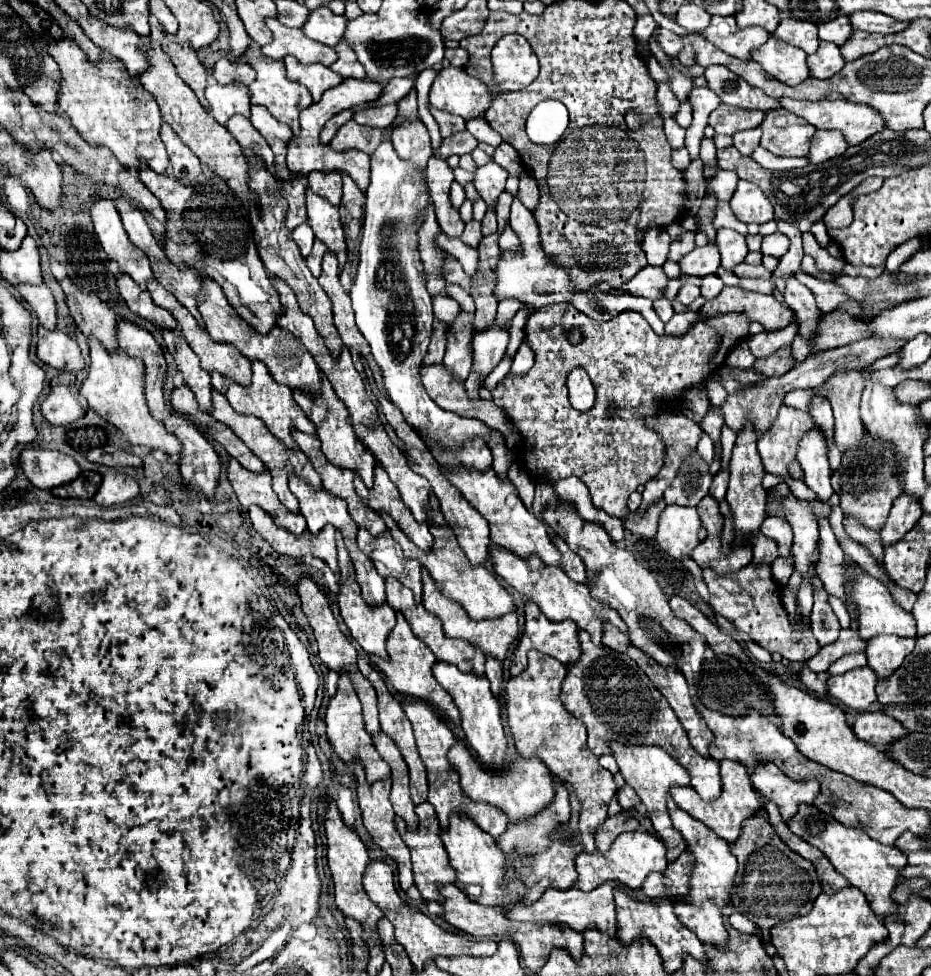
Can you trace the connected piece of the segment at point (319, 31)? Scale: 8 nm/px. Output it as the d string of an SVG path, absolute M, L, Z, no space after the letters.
M319 6L311 10L309 20L301 26L301 30L311 40L317 40L327 46L335 46L345 32L345 24L347 24L345 16L333 14L327 6Z

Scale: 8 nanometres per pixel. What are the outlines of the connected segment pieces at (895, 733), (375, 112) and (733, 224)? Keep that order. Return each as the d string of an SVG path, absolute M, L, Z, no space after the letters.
M859 712L851 724L855 736L879 750L883 750L891 740L909 734L895 718L883 712Z
M387 104L379 108L363 108L353 114L353 120L357 124L367 124L373 128L387 128L397 116L397 104Z
M719 200L717 206L715 206L715 214L713 214L713 226L719 230L719 228L733 228L737 232L741 232L743 236L747 234L747 224L743 224L741 220L737 220L737 216L733 216L731 208L729 208L729 202L723 202Z

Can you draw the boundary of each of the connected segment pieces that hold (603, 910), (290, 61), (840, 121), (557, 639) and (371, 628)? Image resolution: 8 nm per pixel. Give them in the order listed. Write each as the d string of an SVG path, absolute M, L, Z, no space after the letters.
M613 880L601 884L599 888L591 890L591 892L581 892L579 888L567 888L565 892L561 890L555 890L555 888L549 888L543 892L543 896L533 902L533 904L525 904L525 902L517 902L513 908L509 908L505 912L505 916L509 916L511 920L521 920L521 922L545 922L545 924L567 924L569 928L573 928L575 932L585 932L587 928L597 928L599 932L605 932L609 934L611 938L617 936L617 914L615 914L615 900L613 900L613 894L615 894L615 888L619 888L621 892L625 894L631 894L635 896L637 900L645 900L645 902L657 902L657 898L649 898L643 888L625 888Z
M293 56L285 58L285 68L287 68L287 78L293 82L299 82L307 86L307 90L313 96L313 102L321 100L323 92L329 88L335 88L343 82L341 76L337 76L333 70L329 70L323 64L299 64Z
M781 98L779 104L793 112L795 116L807 120L811 126L815 128L823 128L823 130L841 130L845 134L845 140L849 144L861 144L863 140L867 140L869 136L877 134L879 130L885 128L883 118L869 106L865 104L855 104L849 100L817 100L817 102L809 102L809 100L793 100L793 98Z
M527 602L527 606L525 606L525 632L523 632L519 646L515 650L515 656L513 656L511 676L517 676L527 668L527 652L531 648L539 650L541 654L547 654L547 656L551 656L551 658L555 658L555 660L559 660L561 664L567 664L567 666L575 664L581 658L581 646L579 646L579 640L577 640L577 626L571 620L551 622L539 612L537 604Z
M337 532L337 552L339 552L339 584L341 584L341 592L339 592L339 608L341 608L341 616L347 624L347 628L351 630L351 636L357 640L357 644L367 652L367 654L377 654L381 658L389 658L387 650L385 650L385 642L389 632L395 628L395 612L393 608L389 608L387 604L383 606L367 606L365 600L361 598L361 590L359 584L355 582L355 570L349 558L349 552L343 544L341 534Z

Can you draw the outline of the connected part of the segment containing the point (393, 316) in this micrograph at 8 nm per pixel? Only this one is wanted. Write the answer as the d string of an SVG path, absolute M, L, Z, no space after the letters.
M385 136L379 148L371 154L371 184L365 194L363 240L359 246L359 266L353 278L351 300L357 328L369 342L375 362L383 372L383 386L417 434L423 440L441 444L445 452L459 452L459 448L473 438L489 442L493 432L487 424L441 410L421 384L419 368L431 338L433 310L431 296L419 280L423 264L417 252L417 228L423 220L429 192L427 184L423 188L423 174L411 162L405 162L395 154L389 136Z

